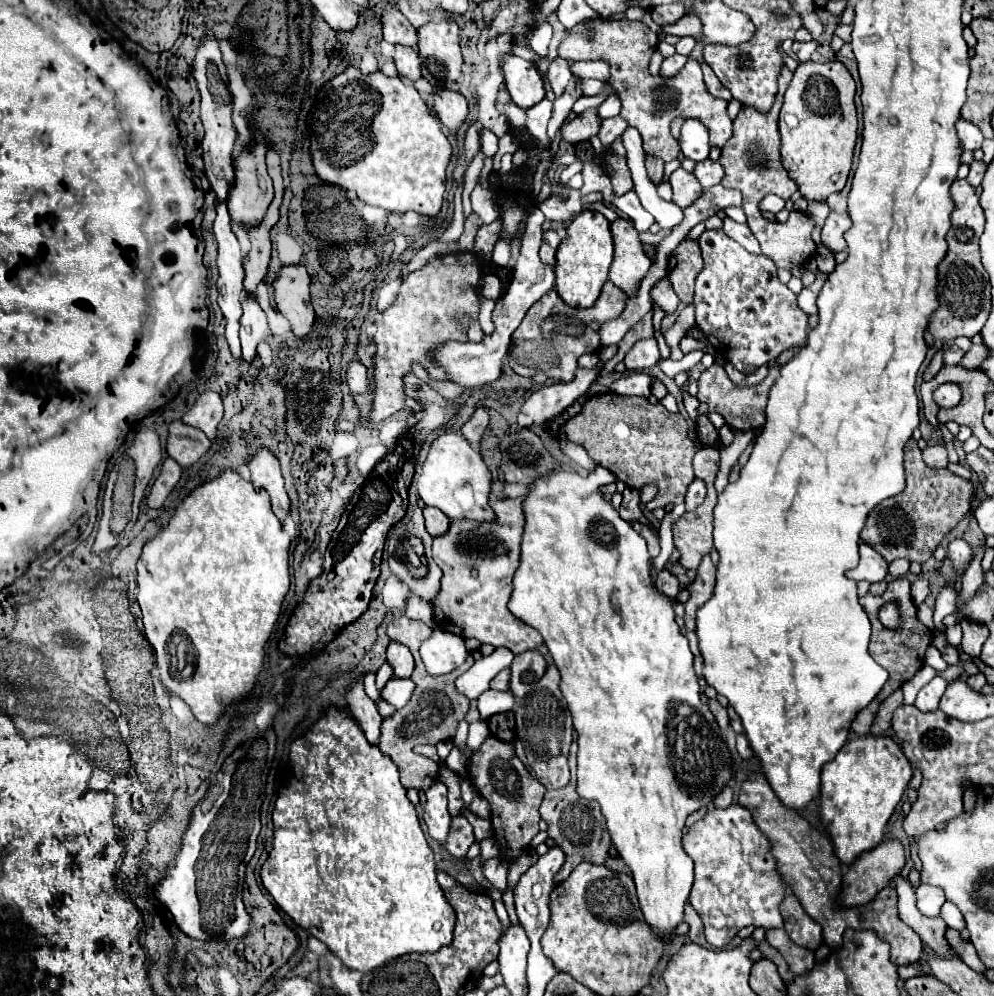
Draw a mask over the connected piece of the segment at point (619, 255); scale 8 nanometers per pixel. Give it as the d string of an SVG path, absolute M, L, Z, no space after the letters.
M623 217L613 221L611 233L615 243L615 257L609 269L609 279L629 297L635 297L641 287L641 281L649 273L651 261L647 259L639 241L639 233L635 231L631 221Z

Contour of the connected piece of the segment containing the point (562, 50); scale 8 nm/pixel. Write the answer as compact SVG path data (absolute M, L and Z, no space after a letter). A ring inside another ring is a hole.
M587 19L587 23L579 23L573 29L567 29L567 37L559 45L559 57L563 59L607 59L611 65L609 83L617 89L619 99L623 101L621 115L627 119L631 127L637 127L643 137L643 149L647 155L661 157L663 161L677 159L677 141L669 131L669 123L675 117L695 117L703 121L709 129L711 147L723 147L731 137L731 119L727 115L727 101L713 97L705 83L699 63L693 59L683 67L683 75L675 75L671 79L651 77L649 75L649 59L657 47L657 33L653 33L641 21L629 19ZM589 31L595 31L593 39L589 39Z

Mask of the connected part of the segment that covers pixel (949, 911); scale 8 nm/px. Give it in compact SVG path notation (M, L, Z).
M949 901L943 905L940 916L947 921L947 925L952 929L961 932L966 928L966 922L963 915L959 909L957 909L953 903L949 903Z

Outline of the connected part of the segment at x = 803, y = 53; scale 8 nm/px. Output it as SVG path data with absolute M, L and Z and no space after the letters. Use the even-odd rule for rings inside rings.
M793 41L793 47L791 49L797 55L797 59L801 63L805 63L805 61L811 61L811 55L817 49L817 43L815 41L809 41L809 43L797 43L797 41Z

